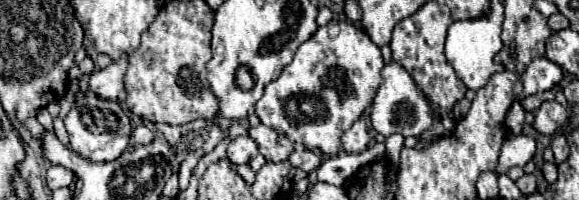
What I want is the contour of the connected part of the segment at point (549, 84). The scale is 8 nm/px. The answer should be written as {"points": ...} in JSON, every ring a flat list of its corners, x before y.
{"points":[[547,58,531,60,531,64,525,68,523,74,519,74,519,78,513,86,517,100,523,100,523,80,525,78,533,78,537,82,537,92,545,92,545,90,551,90,553,86,557,86,561,82,563,70,557,64,549,62]]}

